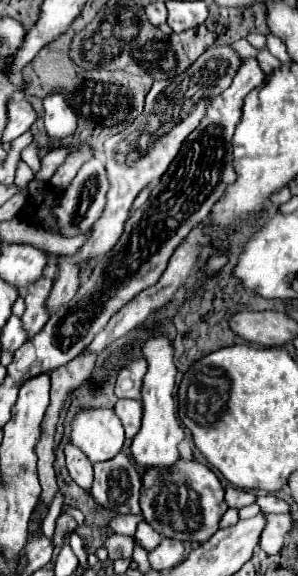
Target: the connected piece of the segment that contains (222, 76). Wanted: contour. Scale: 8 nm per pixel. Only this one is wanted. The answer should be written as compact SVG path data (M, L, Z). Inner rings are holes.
M226 45L210 47L186 69L186 73L168 81L154 81L154 85L150 87L146 95L146 105L144 105L142 115L138 115L134 123L128 125L122 133L110 137L104 143L106 171L110 179L108 203L104 207L102 217L94 223L92 237L84 243L84 247L76 255L62 259L58 277L46 299L48 315L54 315L78 291L80 287L78 277L80 277L80 267L82 267L80 263L90 263L90 259L96 259L108 253L116 245L116 241L122 235L124 223L130 213L130 205L136 199L136 195L146 185L156 183L166 173L168 165L178 155L182 141L200 125L202 117L206 115L208 101L212 101L216 95L220 95L224 89L230 87L238 67L240 67L240 57L230 47Z

